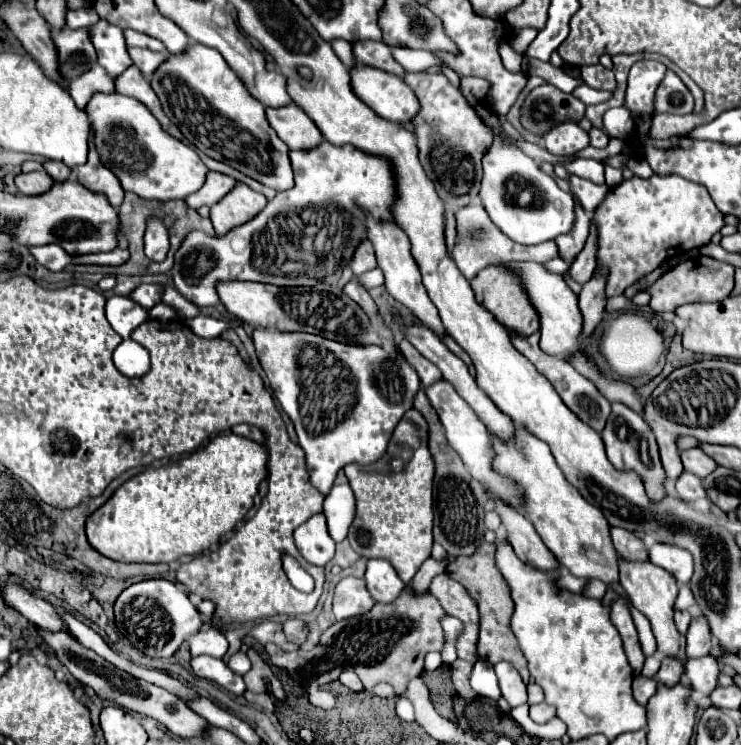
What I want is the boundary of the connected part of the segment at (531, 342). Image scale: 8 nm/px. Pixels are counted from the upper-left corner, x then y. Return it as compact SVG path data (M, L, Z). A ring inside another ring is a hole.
M509 331L509 337L511 337L513 347L515 347L517 351L521 351L521 353L537 367L537 371L551 381L551 385L555 387L555 391L559 393L559 397L563 399L563 403L565 403L585 425L589 425L591 429L595 429L597 433L601 433L603 427L605 427L605 421L607 421L607 417L609 417L609 413L611 413L611 403L599 393L599 389L595 387L595 383L589 381L587 377L583 377L581 373L577 373L571 363L561 363L559 359L551 359L551 355L545 355L545 351L541 351L541 347L539 347L539 333L521 337L521 335Z

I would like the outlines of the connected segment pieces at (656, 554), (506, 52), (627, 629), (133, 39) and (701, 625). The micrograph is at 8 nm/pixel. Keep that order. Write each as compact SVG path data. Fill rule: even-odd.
M655 543L649 549L649 561L673 573L679 583L689 583L693 577L693 555L683 547Z
M503 39L503 43L499 45L499 55L503 59L503 65L509 69L509 71L521 71L521 61L523 61L523 55L517 53L511 43L507 39Z
M619 599L611 605L611 623L617 627L617 631L623 639L625 653L627 653L629 665L633 667L633 673L639 675L641 669L643 669L643 663L645 663L645 655L641 651L641 643L639 643L639 637L637 637L637 629L633 625L629 607L623 599Z
M127 29L123 35L125 35L125 41L127 41L129 47L145 47L145 49L159 51L159 53L167 51L161 41L149 37L149 35L143 35L143 33L137 33L137 31L131 31L131 29Z
M703 613L695 615L691 619L691 625L687 629L687 657L701 657L707 655L711 651L711 631L709 631L709 623L705 619Z

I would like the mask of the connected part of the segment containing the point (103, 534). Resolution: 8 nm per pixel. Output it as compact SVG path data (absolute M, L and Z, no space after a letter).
M223 433L223 435L217 435L211 443L207 443L203 449L175 461L175 463L169 463L165 467L149 467L147 471L131 477L129 481L125 481L115 493L113 497L103 505L99 507L93 515L89 515L87 519L87 539L89 543L101 551L105 557L109 559L117 559L117 561L125 561L125 563L171 563L175 561L177 557L181 555L197 555L205 549L209 549L213 543L219 541L219 537L227 531L233 531L235 525L249 513L249 509L253 507L253 497L257 495L259 491L259 483L267 477L267 447L261 445L261 443L255 443L247 437L241 437L241 435L235 435L235 433Z

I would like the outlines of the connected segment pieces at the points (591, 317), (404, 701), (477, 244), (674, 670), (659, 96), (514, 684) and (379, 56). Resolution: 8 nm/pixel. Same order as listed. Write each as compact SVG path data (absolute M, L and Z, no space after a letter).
M599 265L593 273L593 277L583 285L581 293L579 293L579 307L583 313L583 333L589 335L603 319L603 311L605 311L605 283L607 283L607 267Z
M407 697L397 699L397 715L403 721L413 721L413 705L411 705L411 701Z
M475 201L471 205L461 207L455 213L457 219L457 241L455 247L451 251L457 267L461 269L461 273L471 281L481 269L489 267L489 265L501 265L501 263L509 263L509 261L535 261L535 263L547 263L557 255L557 245L555 241L545 241L545 243L537 243L537 245L521 245L521 243L513 243L509 237L501 235L499 227L489 219L485 207Z
M663 657L661 669L655 675L655 679L659 679L665 685L673 685L673 683L679 683L681 675L683 675L683 663L675 657Z
M667 71L661 85L655 91L655 99L653 99L655 113L685 115L693 111L693 103L695 103L693 95L685 87L685 83L673 71Z
M499 661L493 665L497 677L499 677L499 685L503 691L503 697L509 701L511 707L523 705L527 703L527 685L523 683L519 671L507 663L507 661Z
M353 41L353 57L371 67L379 67L383 71L391 71L393 75L403 75L405 69L393 59L391 47L385 45L383 41Z

